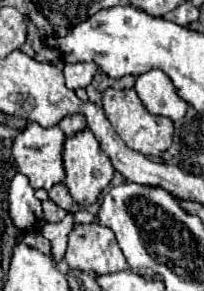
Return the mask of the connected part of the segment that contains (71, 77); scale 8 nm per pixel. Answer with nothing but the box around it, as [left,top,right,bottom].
[65,63,97,89]

